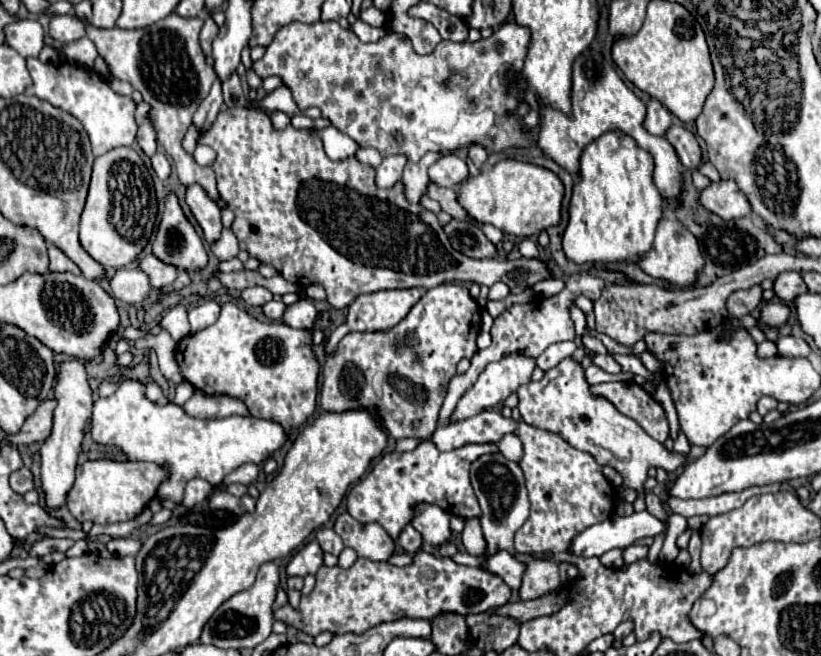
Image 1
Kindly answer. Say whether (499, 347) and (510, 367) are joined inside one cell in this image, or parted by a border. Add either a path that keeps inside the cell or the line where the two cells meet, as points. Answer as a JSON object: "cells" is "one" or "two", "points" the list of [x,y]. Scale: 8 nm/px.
{"cells":"two","points":[[487,366],[490,363],[500,361],[500,359],[505,358],[506,355],[514,354],[517,350],[523,351],[523,354],[525,354]]}

